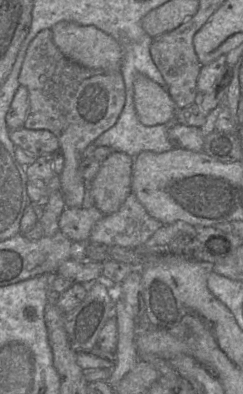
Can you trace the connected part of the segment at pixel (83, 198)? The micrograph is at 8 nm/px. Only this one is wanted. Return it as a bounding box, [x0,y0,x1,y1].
[18,29,126,208]

